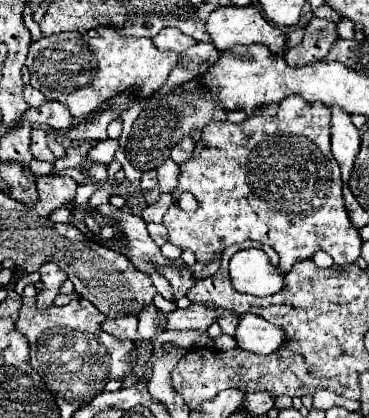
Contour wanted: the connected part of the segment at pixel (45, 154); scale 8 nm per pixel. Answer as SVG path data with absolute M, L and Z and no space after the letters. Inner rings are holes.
M34 128L30 138L32 138L32 156L34 158L41 161L55 162L56 158L52 154L52 150L48 148L48 138L46 138L46 132L42 128Z

